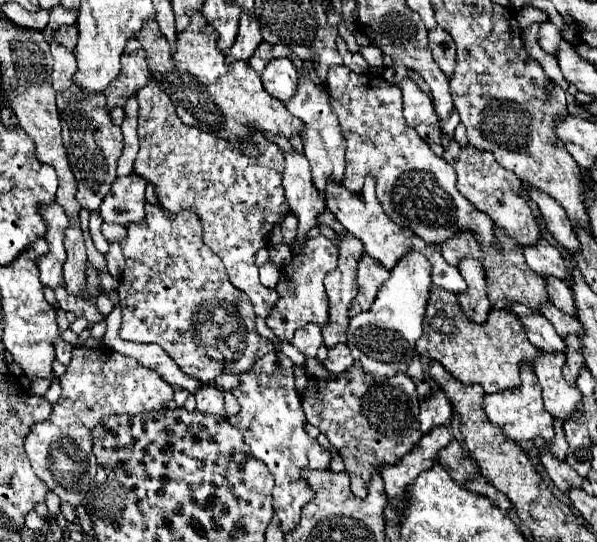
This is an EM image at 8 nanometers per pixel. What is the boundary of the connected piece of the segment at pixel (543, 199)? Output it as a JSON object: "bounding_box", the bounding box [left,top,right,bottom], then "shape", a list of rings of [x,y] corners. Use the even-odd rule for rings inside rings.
{"bounding_box":[528,187,580,255],"shape":[[[528,187],[528,195],[540,207],[544,223],[550,229],[552,237],[560,243],[560,247],[564,247],[566,251],[576,255],[576,251],[580,251],[580,241],[576,239],[576,233],[566,217],[566,211],[548,193],[544,193],[536,187]]]}

